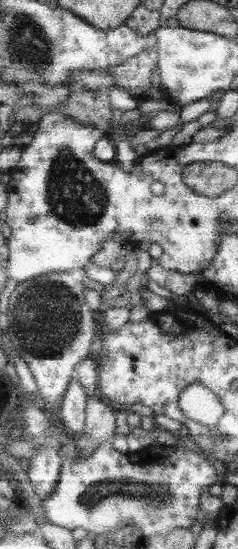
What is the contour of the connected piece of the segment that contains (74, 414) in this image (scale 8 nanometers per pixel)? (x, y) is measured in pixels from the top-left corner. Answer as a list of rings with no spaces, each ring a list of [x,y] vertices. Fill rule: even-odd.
[[[74,379],[60,412],[60,422],[63,422],[69,433],[85,434],[89,400],[90,397],[85,386],[79,380]]]

